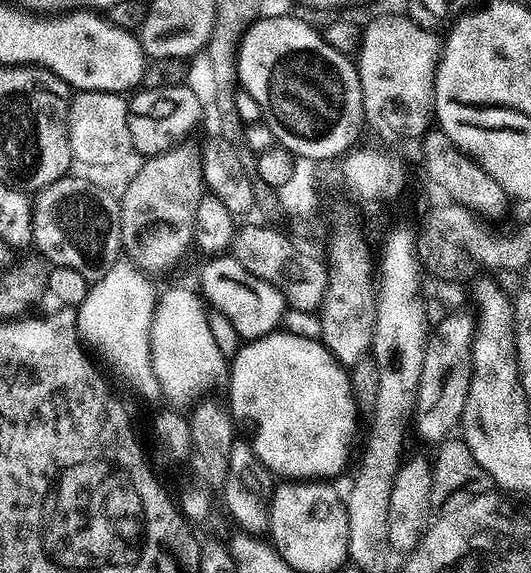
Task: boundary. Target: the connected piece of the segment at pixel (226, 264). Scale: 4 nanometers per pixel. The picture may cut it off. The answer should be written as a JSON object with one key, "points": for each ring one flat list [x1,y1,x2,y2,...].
{"points":[[221,253,207,262,200,271,199,294,211,310,222,313,222,317,230,320,230,325,238,329,241,340,261,339,281,326,286,304,282,293,278,293,274,285,254,277,254,273,246,273,246,269,242,269,242,265,238,265,231,254]]}

